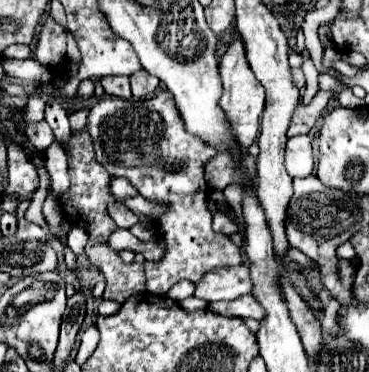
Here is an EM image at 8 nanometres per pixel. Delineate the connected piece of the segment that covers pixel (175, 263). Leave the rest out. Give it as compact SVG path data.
M168 91L152 99L100 99L90 107L86 129L92 137L98 163L112 177L126 177L142 197L166 205L166 211L156 219L156 231L166 241L166 251L160 261L144 263L148 293L164 297L182 279L196 283L214 267L242 263L240 247L226 235L212 231L208 185L202 177L202 167L216 151L184 131Z

